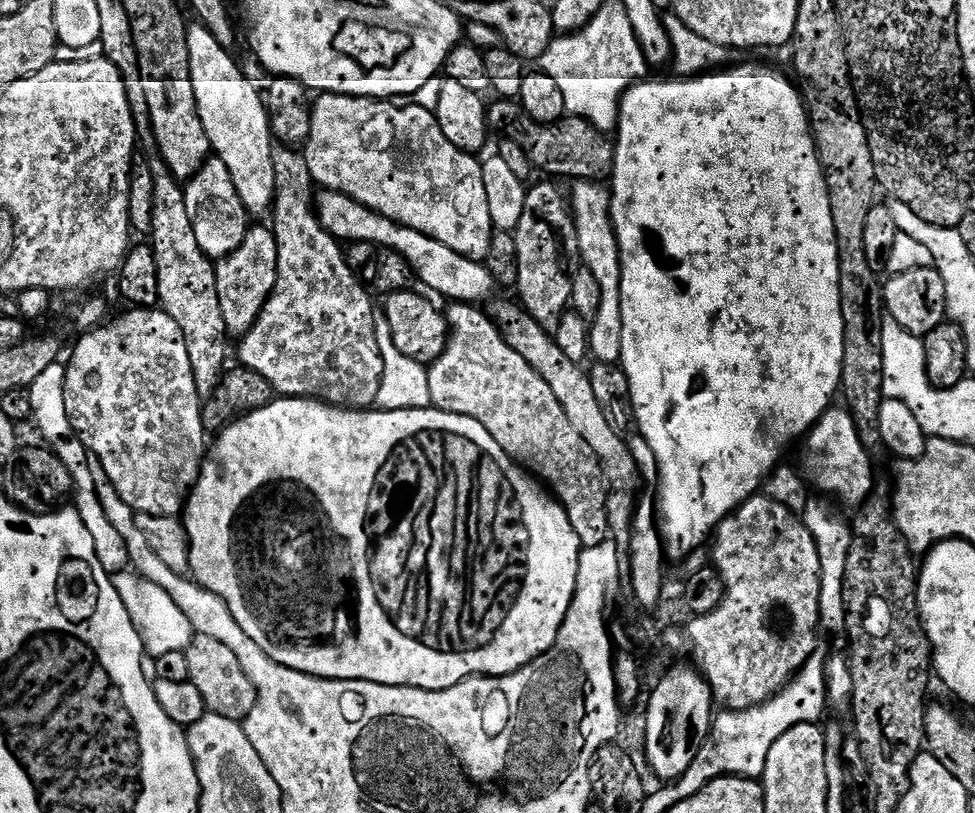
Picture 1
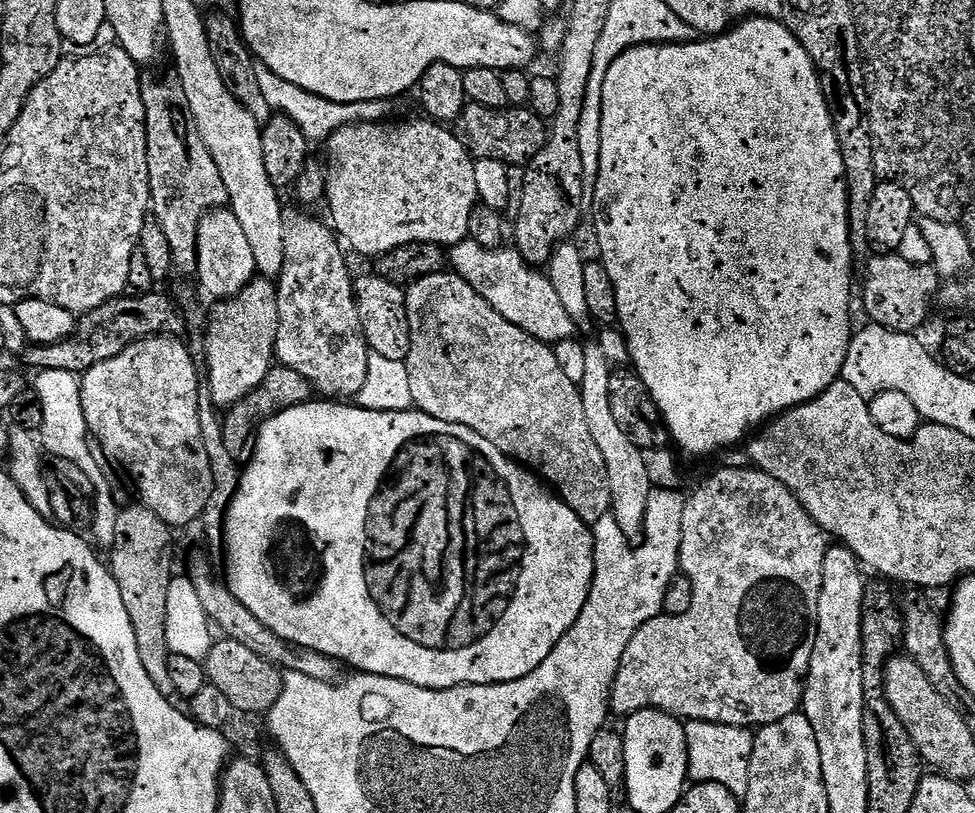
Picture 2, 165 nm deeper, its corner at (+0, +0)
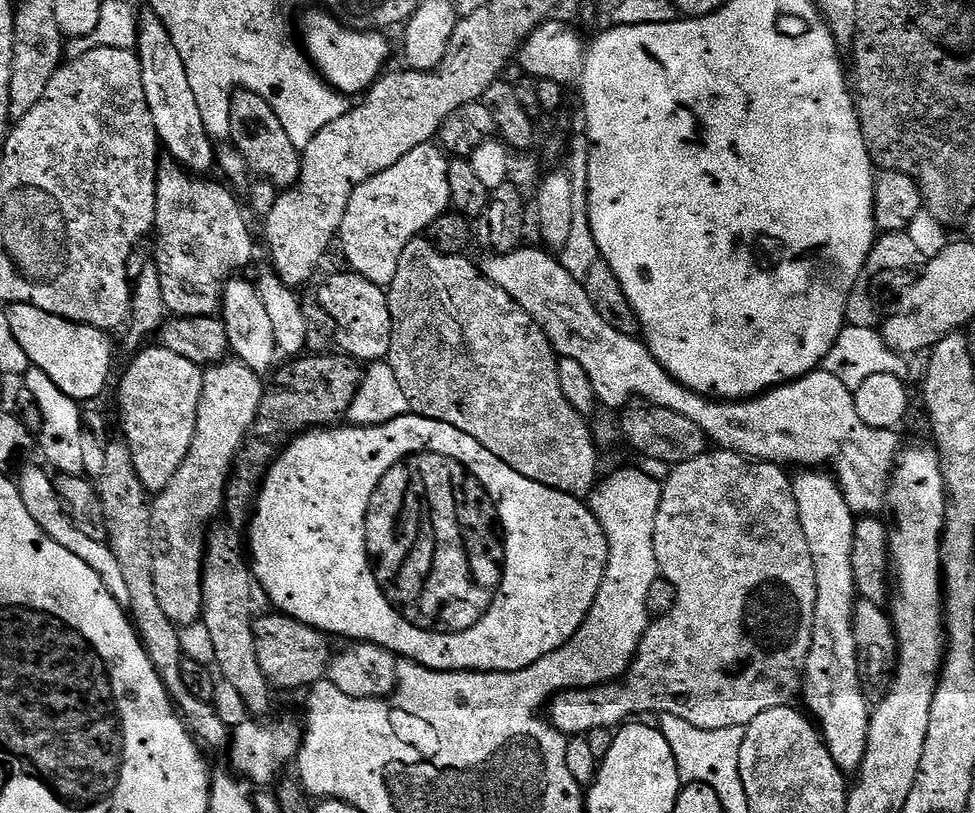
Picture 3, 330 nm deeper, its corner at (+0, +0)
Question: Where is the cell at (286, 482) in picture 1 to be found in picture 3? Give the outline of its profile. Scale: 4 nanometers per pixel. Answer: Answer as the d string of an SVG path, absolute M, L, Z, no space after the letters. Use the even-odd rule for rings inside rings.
M409 414L399 416L385 424L370 426L369 428L358 428L355 426L329 426L301 432L295 440L291 440L283 452L277 456L273 464L268 467L268 472L264 475L264 484L260 487L260 493L256 496L256 502L252 509L252 518L246 529L246 552L250 557L250 567L255 583L262 591L268 595L268 600L273 604L277 613L285 616L293 616L298 622L306 626L316 628L319 632L327 634L329 637L345 636L348 642L363 642L366 644L377 644L382 646L387 652L391 652L397 658L413 660L422 666L426 666L432 672L517 672L534 662L538 662L546 654L561 648L570 637L582 626L590 606L594 606L594 598L598 594L598 586L602 586L602 578L606 570L608 561L608 543L606 534L594 518L591 508L583 499L562 494L550 486L542 486L542 482L534 482L530 478L522 478L518 470L510 470L506 462L494 458L486 446L474 442L470 434L462 434L462 430L454 430L454 426L446 426L446 422L434 422L425 416ZM344 427L344 428L340 428ZM397 508L397 512L396 512ZM396 520L401 524L401 528L396 528ZM396 540L400 540L401 548L396 548Z

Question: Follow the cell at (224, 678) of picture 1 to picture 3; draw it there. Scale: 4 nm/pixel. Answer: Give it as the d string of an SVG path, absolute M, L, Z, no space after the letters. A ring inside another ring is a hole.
M257 615L252 622L258 666L262 666L262 674L266 674L269 684L273 689L292 692L295 688L307 690L320 683L327 677L328 665L334 655L333 649L328 649L329 637L316 628L298 622L293 616L271 615Z

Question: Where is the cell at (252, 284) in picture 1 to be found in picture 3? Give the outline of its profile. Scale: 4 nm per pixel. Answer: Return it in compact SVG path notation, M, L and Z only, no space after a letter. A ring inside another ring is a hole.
M227 358L218 364L203 369L202 398L198 402L198 422L194 426L194 442L190 442L190 454L186 462L170 478L170 486L155 493L152 506L152 557L154 558L154 591L158 593L158 606L166 613L166 618L177 626L195 624L201 619L202 610L202 570L204 569L204 546L210 525L221 515L224 506L224 488L228 485L228 475L232 472L232 462L264 397L266 387L261 373L250 370L250 366L237 358Z

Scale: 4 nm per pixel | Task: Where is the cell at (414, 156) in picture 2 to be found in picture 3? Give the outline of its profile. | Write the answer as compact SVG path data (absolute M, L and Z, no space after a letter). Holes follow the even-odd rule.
M429 142L410 150L390 170L382 170L354 190L338 237L351 271L381 286L392 283L402 250L410 241L423 237L429 226L449 211L452 199L448 162L443 147Z

